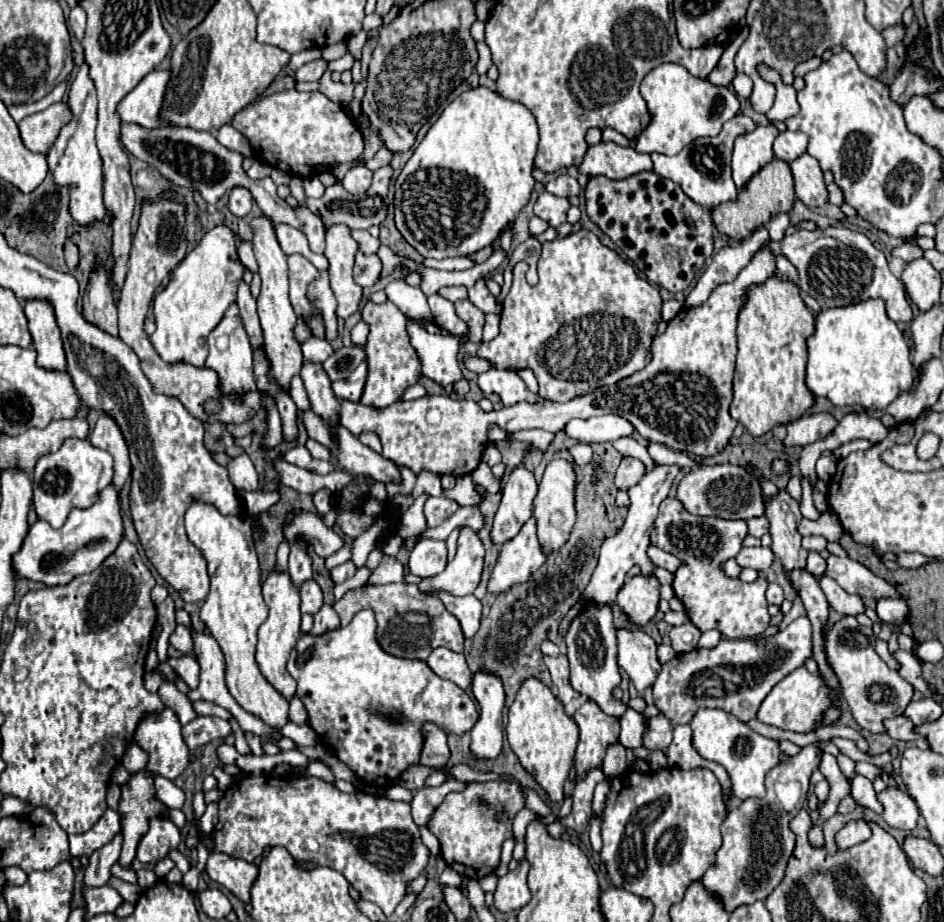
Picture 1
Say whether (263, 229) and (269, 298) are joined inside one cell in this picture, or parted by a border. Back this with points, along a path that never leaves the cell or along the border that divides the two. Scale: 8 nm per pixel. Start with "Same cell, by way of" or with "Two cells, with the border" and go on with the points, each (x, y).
Same cell, by way of (268, 264)

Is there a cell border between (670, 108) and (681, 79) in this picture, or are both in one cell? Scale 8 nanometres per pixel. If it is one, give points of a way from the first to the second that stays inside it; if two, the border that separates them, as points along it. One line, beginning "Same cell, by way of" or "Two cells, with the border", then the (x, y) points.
Same cell, by way of (679, 94)

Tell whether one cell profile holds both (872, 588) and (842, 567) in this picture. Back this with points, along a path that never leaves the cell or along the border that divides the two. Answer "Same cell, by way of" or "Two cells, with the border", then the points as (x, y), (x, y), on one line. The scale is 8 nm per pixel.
Same cell, by way of (861, 576), (844, 562)

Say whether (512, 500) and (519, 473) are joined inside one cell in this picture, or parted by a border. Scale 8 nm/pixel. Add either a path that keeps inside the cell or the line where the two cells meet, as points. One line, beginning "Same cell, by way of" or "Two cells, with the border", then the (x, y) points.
Same cell, by way of (515, 487)

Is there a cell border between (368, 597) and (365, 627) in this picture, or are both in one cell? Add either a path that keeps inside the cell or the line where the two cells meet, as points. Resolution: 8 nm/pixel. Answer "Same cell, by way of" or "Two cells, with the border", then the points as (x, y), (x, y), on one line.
Two cells, with the border (340, 627), (348, 626), (357, 615), (357, 612), (368, 609), (373, 610), (375, 620), (377, 621), (376, 639), (379, 646), (391, 656), (409, 660)

